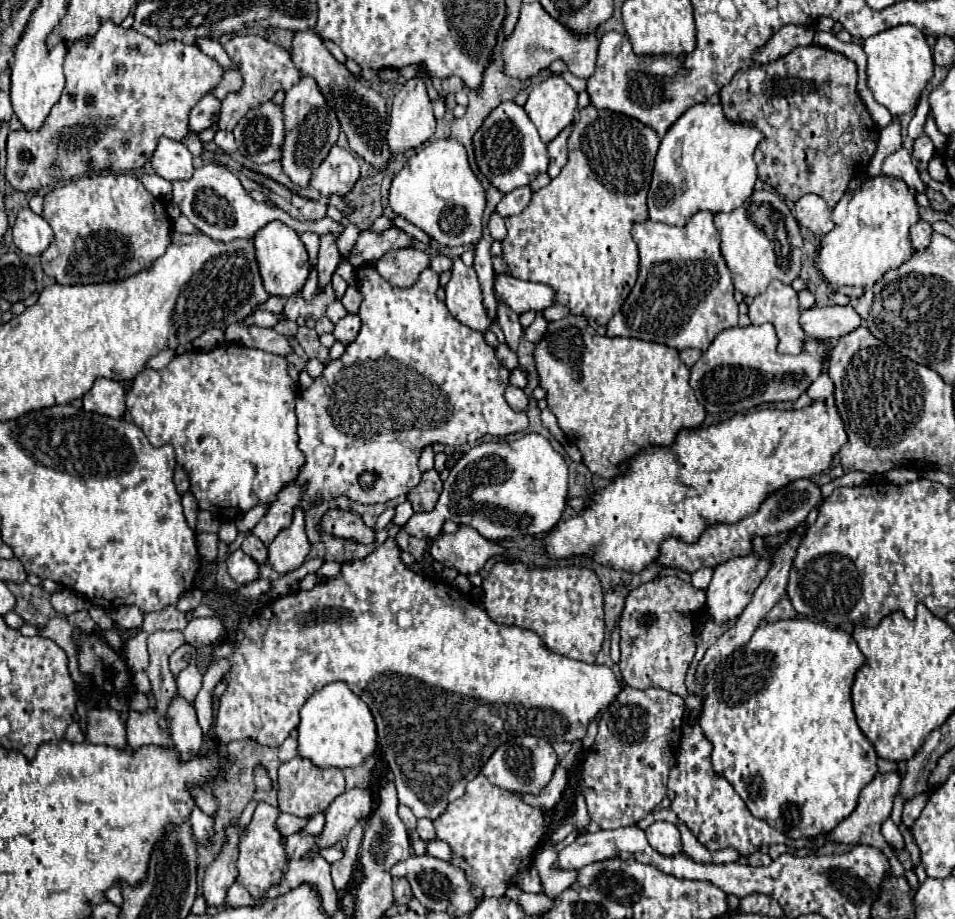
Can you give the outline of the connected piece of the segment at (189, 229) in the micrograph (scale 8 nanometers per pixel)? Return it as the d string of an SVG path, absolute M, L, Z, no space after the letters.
M184 215L173 220L173 230L178 233L201 233Z

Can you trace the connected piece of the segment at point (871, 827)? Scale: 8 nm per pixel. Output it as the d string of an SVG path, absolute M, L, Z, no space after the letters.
M894 771L894 773L876 775L874 781L870 781L870 783L862 789L862 793L860 793L860 801L858 801L856 809L854 809L846 819L842 819L832 831L822 833L820 837L828 837L832 843L870 845L870 847L876 847L876 849L880 849L880 851L886 855L886 859L888 859L888 863L890 863L890 867L892 867L892 873L894 873L894 875L904 875L904 867L902 867L902 863L898 861L898 855L894 853L894 849L886 843L886 839L884 839L882 833L880 833L882 823L890 817L892 801L894 801L894 795L898 793L898 789L900 789L900 777L898 777L896 771Z

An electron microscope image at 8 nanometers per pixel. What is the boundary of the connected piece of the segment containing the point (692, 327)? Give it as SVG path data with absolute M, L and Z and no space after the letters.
M700 211L686 223L686 227L672 227L646 219L632 227L632 237L640 251L640 275L622 309L608 321L608 337L634 337L644 341L656 341L678 351L686 347L706 351L720 331L738 325L738 303L732 297L732 273L720 251L720 231L714 225L714 213Z

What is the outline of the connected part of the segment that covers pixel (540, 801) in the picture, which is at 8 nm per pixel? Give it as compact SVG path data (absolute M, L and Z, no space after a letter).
M558 765L558 767L554 769L552 781L544 787L544 791L542 791L538 797L534 797L534 795L522 795L522 799L524 799L526 803L538 807L538 809L540 809L540 807L554 809L554 807L560 803L562 793L566 791L566 785L568 785L568 771L566 771L562 765Z

